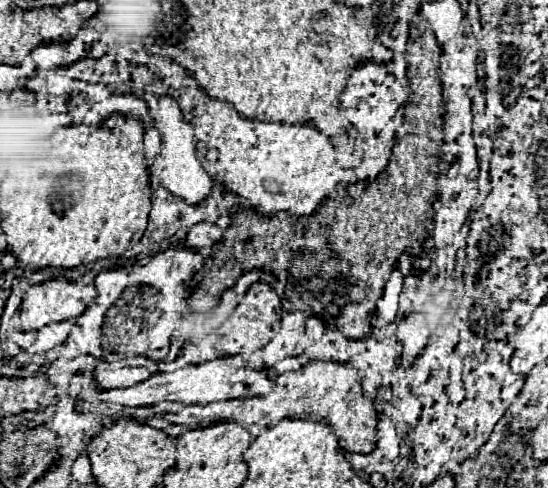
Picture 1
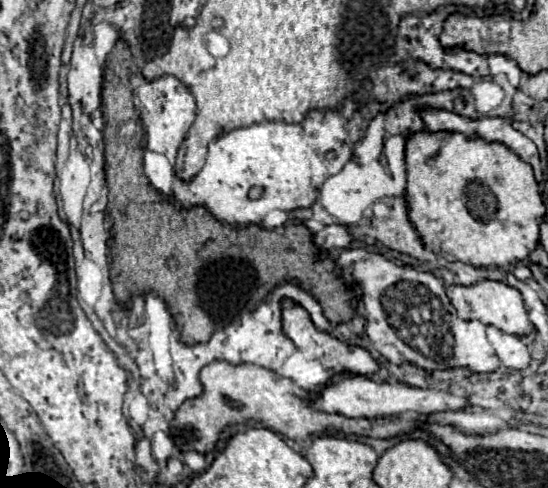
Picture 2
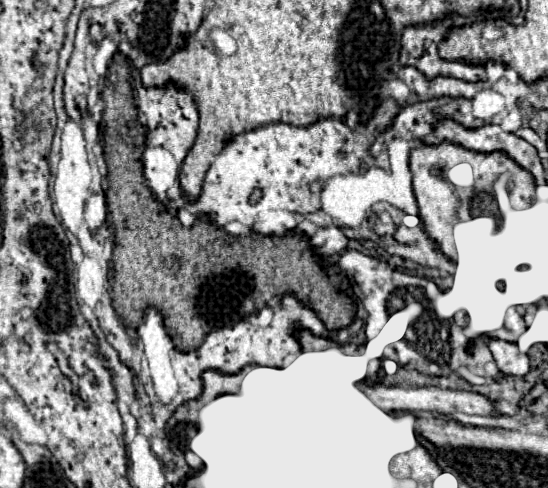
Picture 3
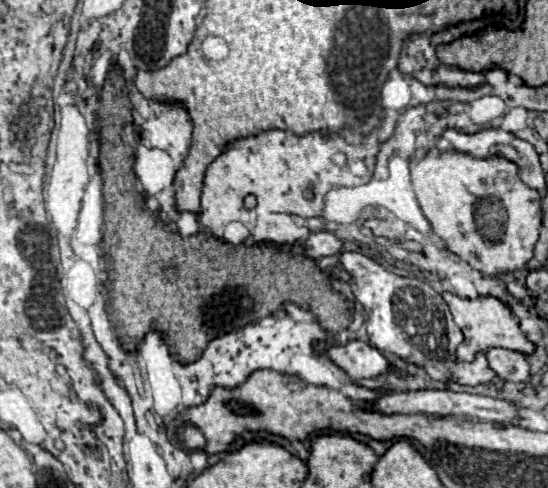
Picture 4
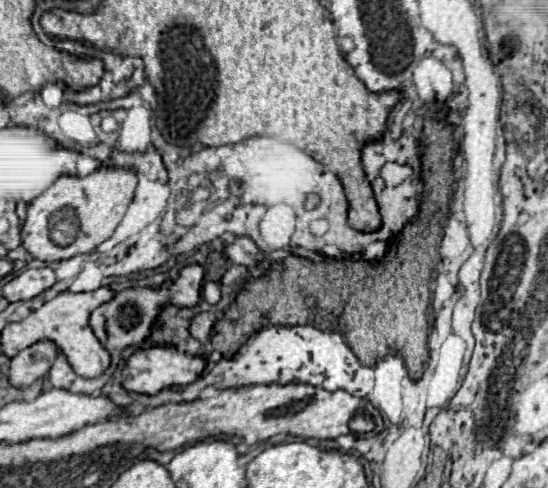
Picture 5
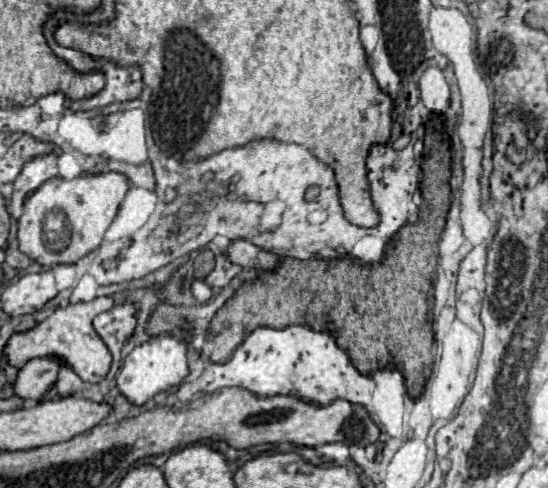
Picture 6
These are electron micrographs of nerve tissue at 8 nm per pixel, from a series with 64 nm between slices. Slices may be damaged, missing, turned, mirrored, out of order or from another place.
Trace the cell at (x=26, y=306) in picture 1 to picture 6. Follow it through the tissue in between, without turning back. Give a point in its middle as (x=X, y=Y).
(x=70, y=335)

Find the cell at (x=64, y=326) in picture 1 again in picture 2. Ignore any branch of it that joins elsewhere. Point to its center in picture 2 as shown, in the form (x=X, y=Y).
(x=510, y=350)

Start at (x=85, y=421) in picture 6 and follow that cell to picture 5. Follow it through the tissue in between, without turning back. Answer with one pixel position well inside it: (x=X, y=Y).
(x=56, y=414)

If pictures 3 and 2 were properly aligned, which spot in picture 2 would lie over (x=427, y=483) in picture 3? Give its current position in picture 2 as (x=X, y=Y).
(x=428, y=487)

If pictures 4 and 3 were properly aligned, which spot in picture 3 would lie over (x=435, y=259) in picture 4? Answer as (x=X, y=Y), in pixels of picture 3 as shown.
(x=435, y=258)

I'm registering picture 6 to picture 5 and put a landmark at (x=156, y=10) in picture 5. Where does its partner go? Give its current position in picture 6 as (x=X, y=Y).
(x=158, y=9)

